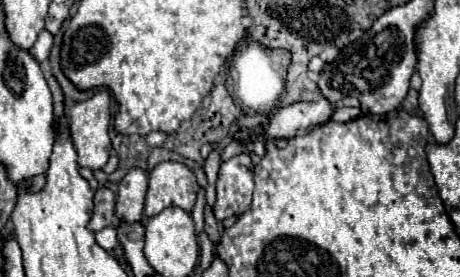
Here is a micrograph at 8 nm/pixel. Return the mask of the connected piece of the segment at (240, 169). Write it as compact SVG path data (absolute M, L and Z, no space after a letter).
M242 152L228 162L222 162L218 180L216 180L216 204L214 216L216 220L226 220L234 214L242 214L250 202L254 192L254 166L250 154Z

